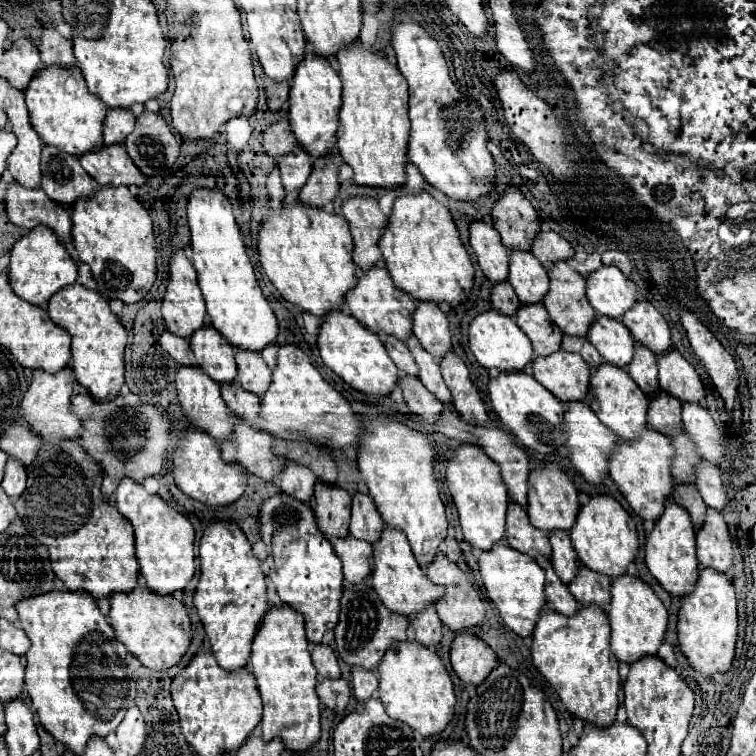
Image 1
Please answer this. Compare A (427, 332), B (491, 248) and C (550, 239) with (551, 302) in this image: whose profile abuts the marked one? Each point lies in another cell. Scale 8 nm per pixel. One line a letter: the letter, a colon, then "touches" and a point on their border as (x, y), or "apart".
A: apart
B: apart
C: touches (556, 262)

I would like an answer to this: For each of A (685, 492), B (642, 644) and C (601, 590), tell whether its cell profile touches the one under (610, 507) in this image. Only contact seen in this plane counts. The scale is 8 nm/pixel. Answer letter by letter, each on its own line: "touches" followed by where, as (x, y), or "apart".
A: apart
B: touches (619, 576)
C: touches (596, 572)

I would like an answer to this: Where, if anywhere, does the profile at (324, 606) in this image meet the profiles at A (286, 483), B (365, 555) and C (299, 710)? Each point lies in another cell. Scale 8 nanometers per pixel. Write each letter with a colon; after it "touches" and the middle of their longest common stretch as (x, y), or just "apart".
A: touches (296, 499)
B: touches (340, 560)
C: touches (303, 621)

